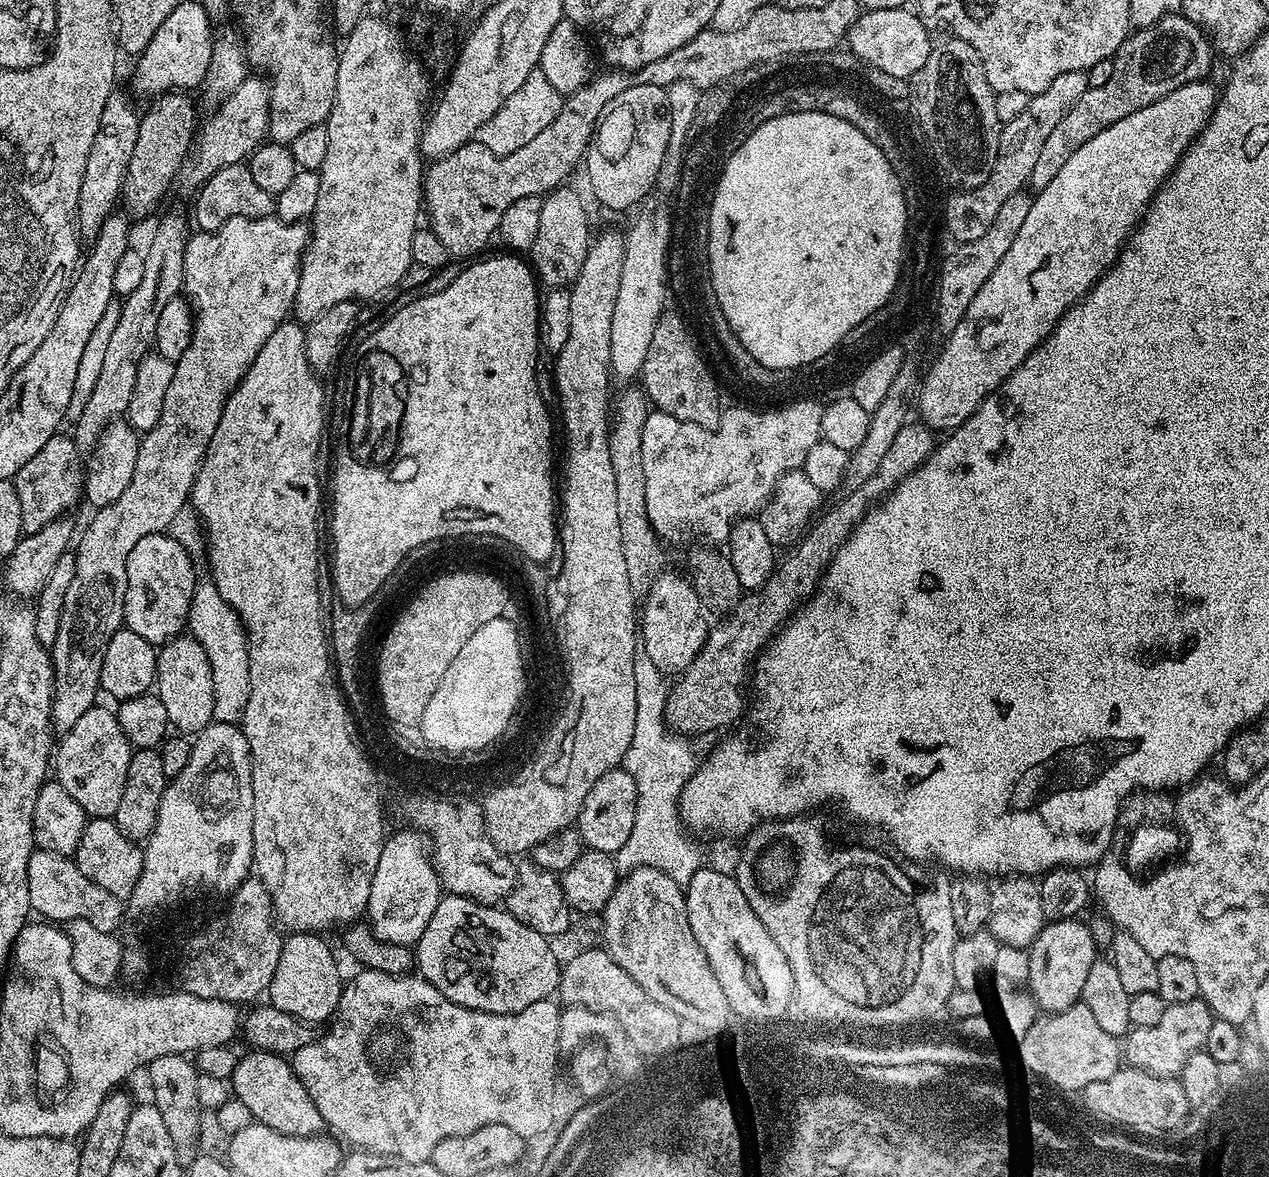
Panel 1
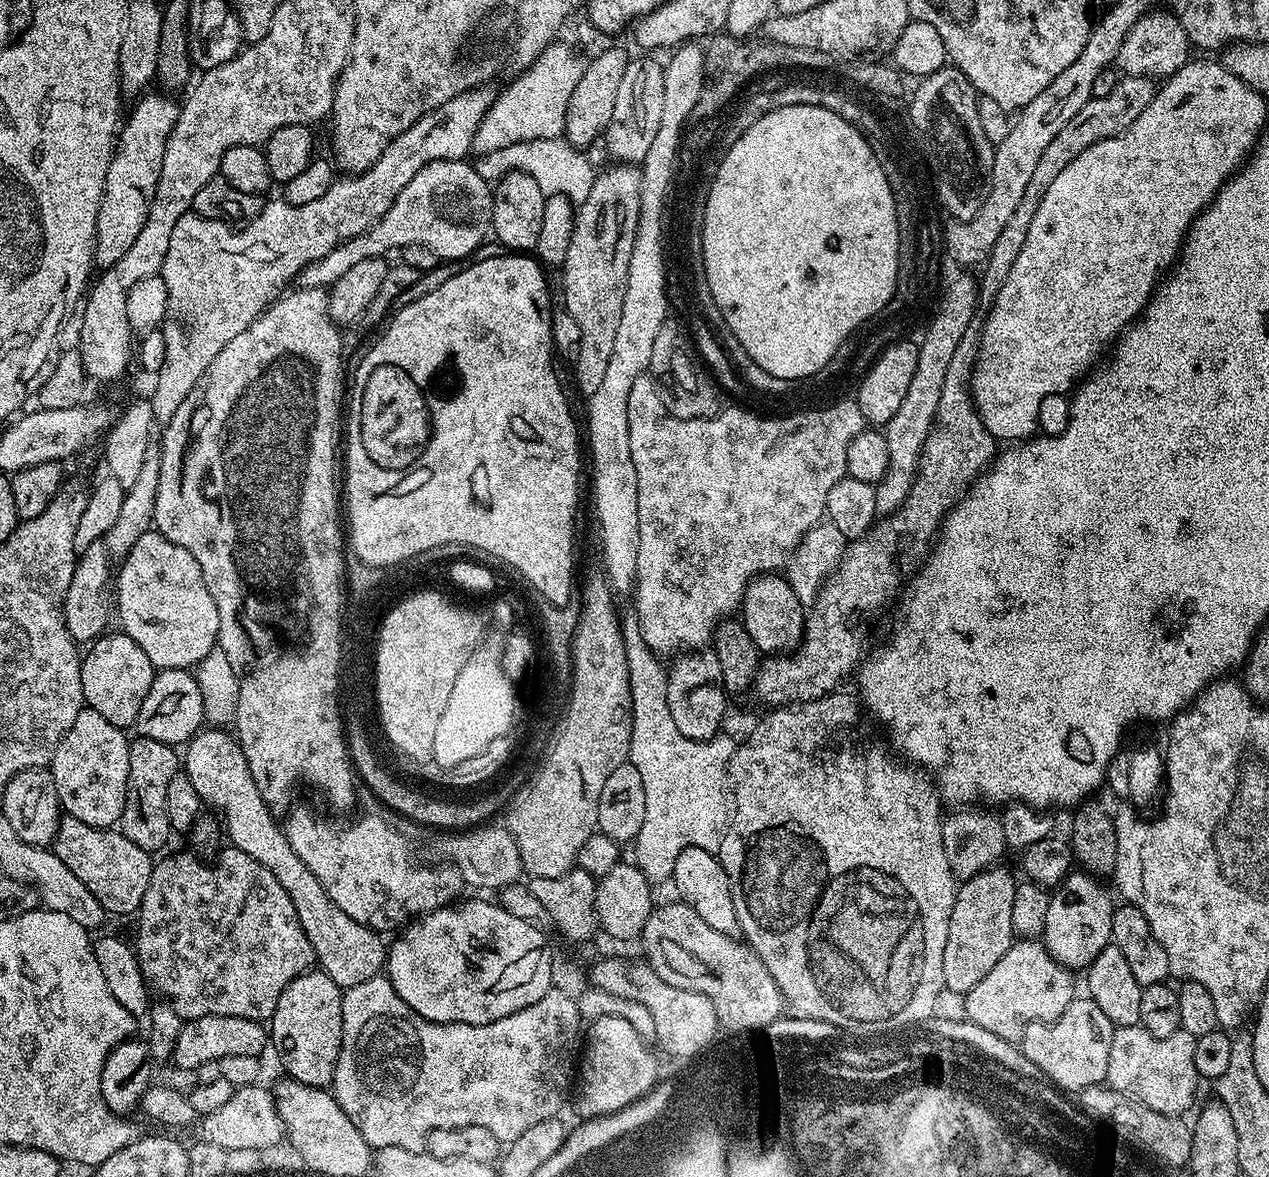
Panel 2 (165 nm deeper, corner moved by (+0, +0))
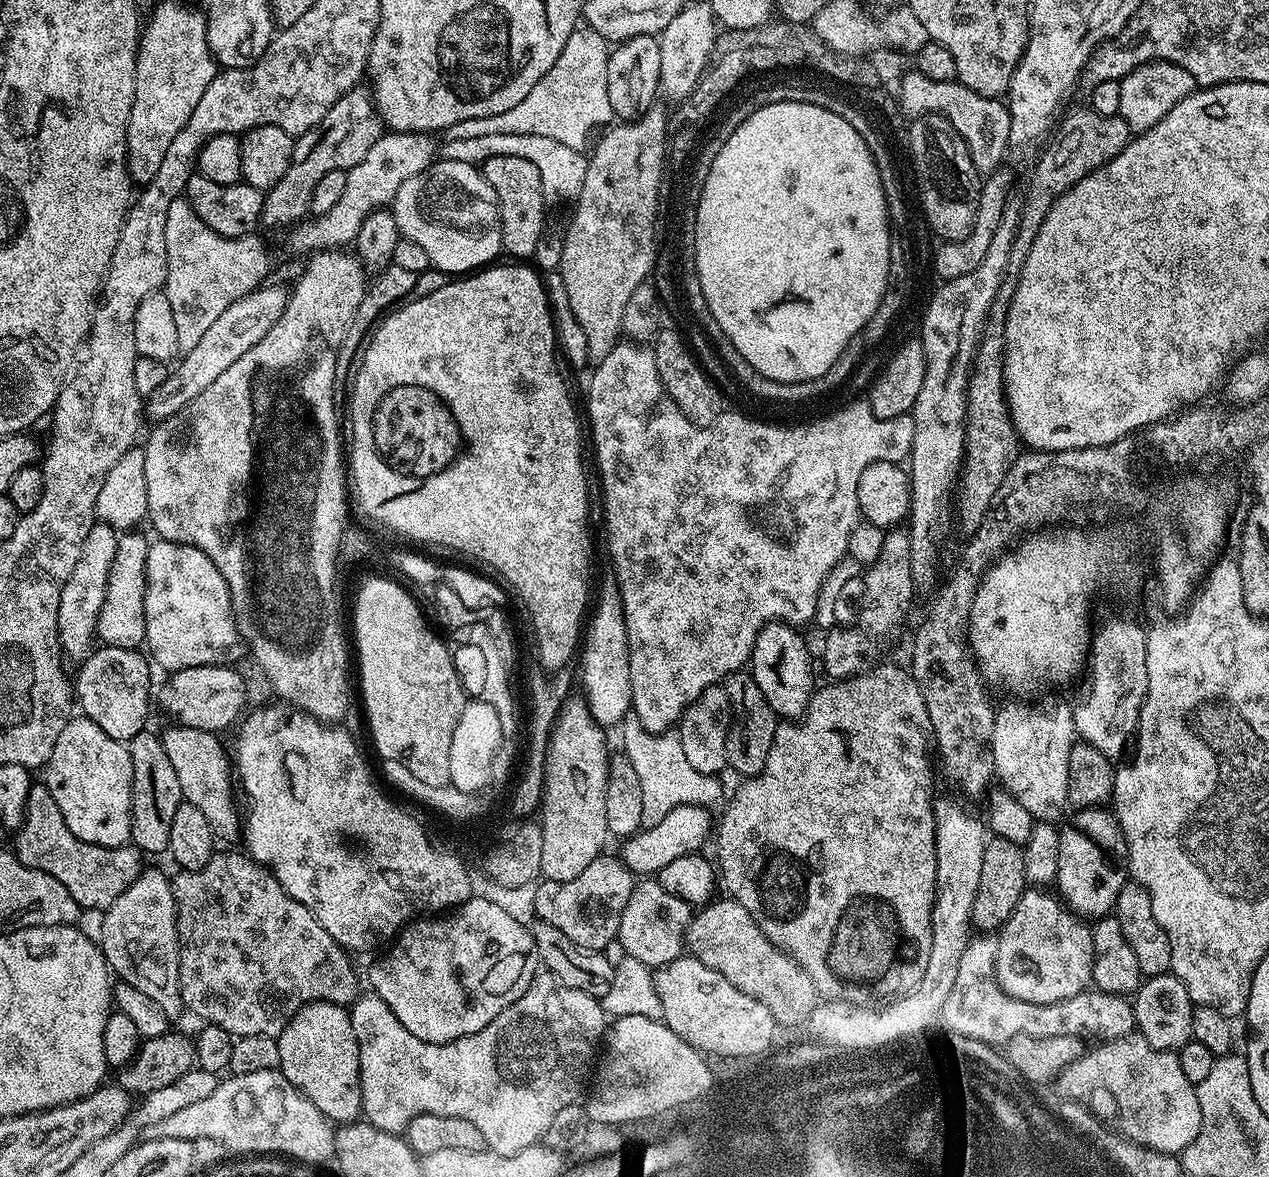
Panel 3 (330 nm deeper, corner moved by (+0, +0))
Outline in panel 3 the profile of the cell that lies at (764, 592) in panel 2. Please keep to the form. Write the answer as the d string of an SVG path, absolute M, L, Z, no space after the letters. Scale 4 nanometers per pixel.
M767 624L756 639L750 661L752 680L758 682L758 690L766 694L766 702L770 702L777 717L788 722L795 722L803 717L808 711L812 693L818 687L816 672L812 669L812 656L808 653L808 644L796 632L799 631L791 624Z

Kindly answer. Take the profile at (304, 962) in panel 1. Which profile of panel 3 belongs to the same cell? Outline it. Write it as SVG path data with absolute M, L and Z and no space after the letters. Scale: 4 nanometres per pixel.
M307 1004L293 1014L277 1039L281 1072L315 1108L325 1121L343 1126L361 1115L360 1042L352 1029L347 1007L339 1004Z

